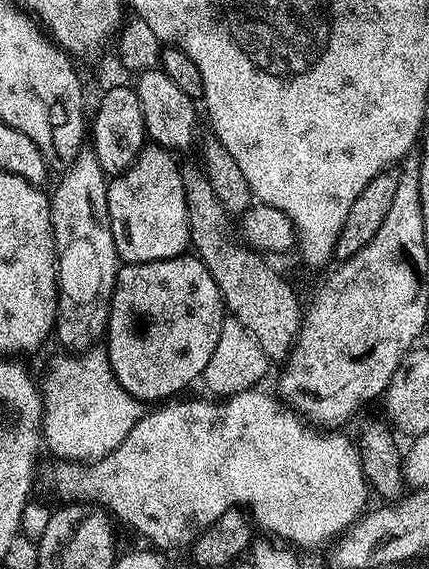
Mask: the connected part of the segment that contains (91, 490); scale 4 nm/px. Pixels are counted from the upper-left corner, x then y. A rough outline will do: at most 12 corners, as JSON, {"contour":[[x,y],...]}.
{"contour":[[275,394],[157,406],[60,501],[156,549],[227,511],[301,552],[369,506],[360,448]]}

